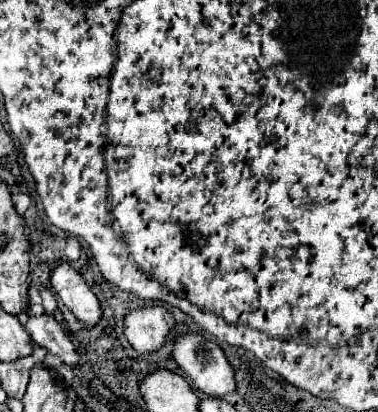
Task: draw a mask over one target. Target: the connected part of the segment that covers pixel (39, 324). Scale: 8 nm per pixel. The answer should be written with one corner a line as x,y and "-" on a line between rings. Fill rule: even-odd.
33,315
29,317
29,321
25,323
25,329
31,335
31,341
35,345
43,345
49,349
49,353
59,355
61,361
65,365
75,367
79,357
77,357
77,349
73,347
71,339
67,337
63,325
59,325
53,317
49,315

